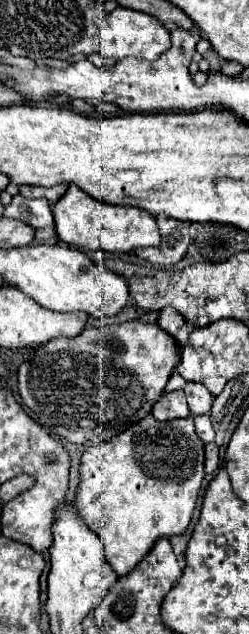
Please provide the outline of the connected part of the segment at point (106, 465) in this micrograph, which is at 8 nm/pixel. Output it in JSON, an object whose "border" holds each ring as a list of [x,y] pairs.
{"border":[[[154,416],[142,418],[138,424],[132,424],[120,436],[92,446],[84,452],[80,464],[80,484],[76,492],[76,504],[82,520],[92,528],[104,546],[104,556],[108,564],[114,568],[118,576],[130,572],[144,556],[150,552],[154,542],[160,536],[174,536],[184,534],[192,512],[196,506],[198,490],[204,478],[204,444],[198,440],[194,432],[192,418],[182,420],[166,420],[158,422]]]}

